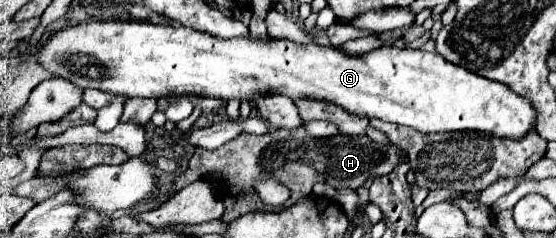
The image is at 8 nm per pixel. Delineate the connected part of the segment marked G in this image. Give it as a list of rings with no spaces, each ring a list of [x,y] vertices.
[[[92,20],[80,22],[76,26],[66,26],[64,30],[52,34],[36,52],[54,76],[60,76],[78,88],[98,88],[110,94],[122,96],[182,96],[196,94],[206,98],[238,98],[252,100],[254,94],[278,92],[296,98],[318,98],[334,102],[348,112],[356,112],[366,118],[380,118],[384,122],[396,122],[410,126],[418,132],[456,132],[456,130],[482,130],[492,132],[500,138],[520,140],[526,136],[528,128],[536,122],[536,110],[530,102],[514,94],[508,86],[500,82],[486,80],[468,72],[462,66],[446,62],[436,52],[408,50],[396,46],[382,46],[364,56],[346,56],[334,46],[320,44],[294,44],[290,40],[254,40],[236,38],[220,40],[204,32],[196,32],[186,26],[156,26],[138,20]]]

